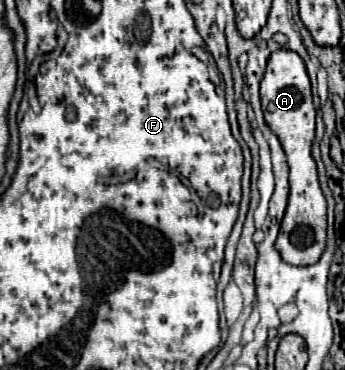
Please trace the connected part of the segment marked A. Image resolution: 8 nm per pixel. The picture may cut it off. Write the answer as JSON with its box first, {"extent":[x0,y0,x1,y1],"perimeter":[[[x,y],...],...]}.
{"extent":[261,50,327,266],"perimeter":[[[277,50],[267,62],[265,76],[261,80],[261,106],[265,122],[275,132],[289,164],[289,204],[281,230],[275,242],[281,258],[293,266],[315,264],[325,248],[325,230],[327,230],[327,204],[317,182],[317,168],[311,156],[311,144],[315,138],[315,106],[311,100],[311,84],[305,70],[305,64],[297,52]]]}

